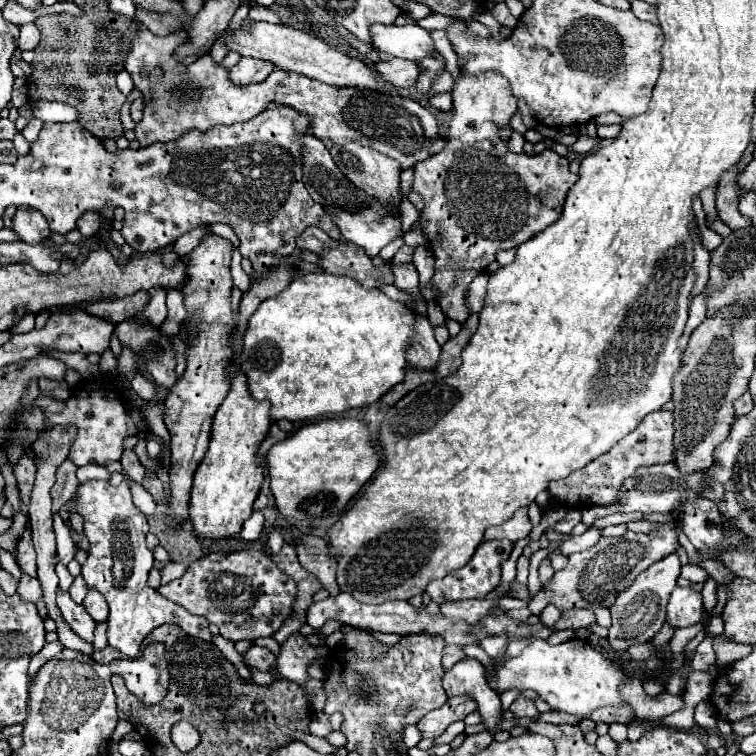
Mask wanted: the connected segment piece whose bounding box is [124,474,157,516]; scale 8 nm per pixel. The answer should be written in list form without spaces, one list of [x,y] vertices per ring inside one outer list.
[[[124,474],[124,478],[126,478],[126,482],[128,482],[128,486],[130,486],[130,492],[132,492],[132,500],[134,500],[134,504],[142,510],[143,514],[146,516],[150,516],[150,514],[154,514],[154,510],[156,510],[157,503],[154,502],[154,498],[140,486],[140,484],[136,484],[134,480],[130,480],[126,474]]]

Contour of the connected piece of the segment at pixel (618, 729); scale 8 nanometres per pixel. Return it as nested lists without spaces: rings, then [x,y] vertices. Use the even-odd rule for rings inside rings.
[[[612,723],[609,725],[608,733],[611,738],[619,744],[627,739],[628,727],[621,723]]]

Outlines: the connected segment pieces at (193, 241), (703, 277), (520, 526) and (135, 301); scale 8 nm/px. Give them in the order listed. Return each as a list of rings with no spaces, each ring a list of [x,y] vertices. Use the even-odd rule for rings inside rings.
[[[198,226],[186,234],[182,234],[176,242],[174,242],[174,252],[176,254],[186,254],[186,252],[192,252],[198,244],[198,240],[202,240],[202,236],[206,236],[210,228],[208,226]]]
[[[702,236],[698,242],[694,242],[694,274],[696,274],[696,284],[694,284],[694,292],[690,292],[690,300],[694,296],[698,296],[706,282],[708,282],[708,264],[710,264],[710,254],[702,244]]]
[[[520,508],[508,522],[500,524],[500,526],[492,526],[486,530],[486,540],[494,540],[494,538],[508,538],[512,542],[518,542],[522,538],[526,538],[526,508]]]
[[[138,292],[126,298],[118,298],[118,300],[102,300],[96,304],[88,306],[88,314],[110,320],[114,324],[130,320],[138,310],[142,310],[148,302],[148,294],[146,292]]]

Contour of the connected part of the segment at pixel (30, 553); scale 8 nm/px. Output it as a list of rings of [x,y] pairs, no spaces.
[[[26,530],[24,538],[18,542],[16,546],[18,550],[18,566],[22,568],[22,572],[26,572],[28,576],[36,576],[36,552],[32,546],[32,532]]]

